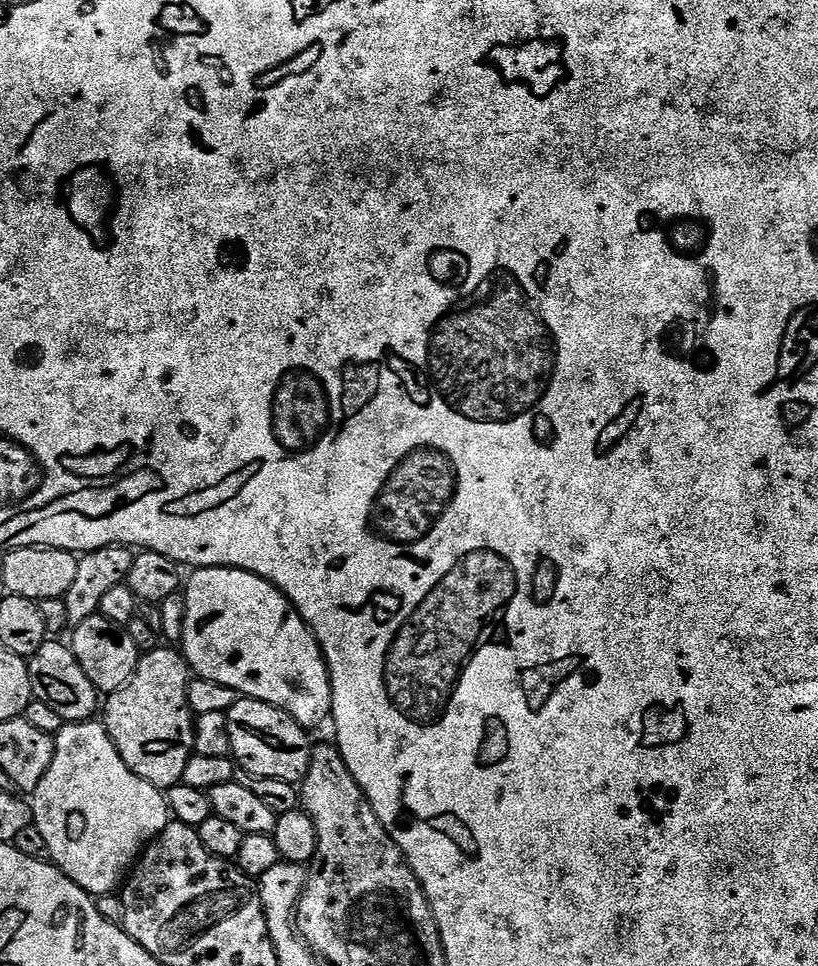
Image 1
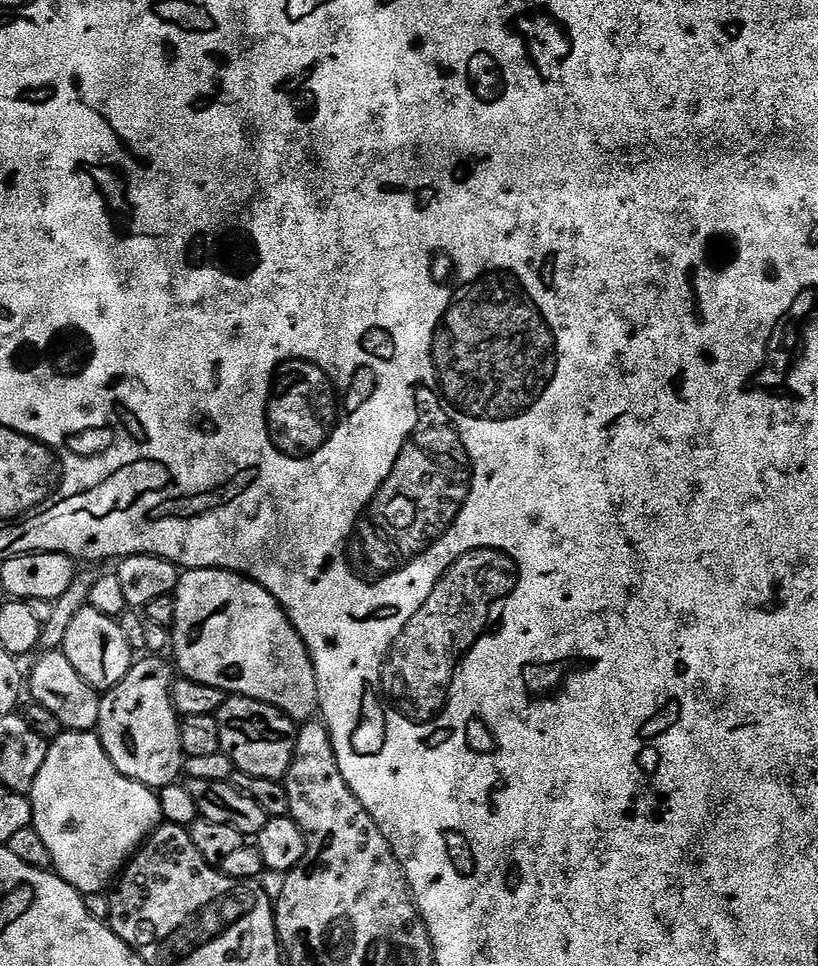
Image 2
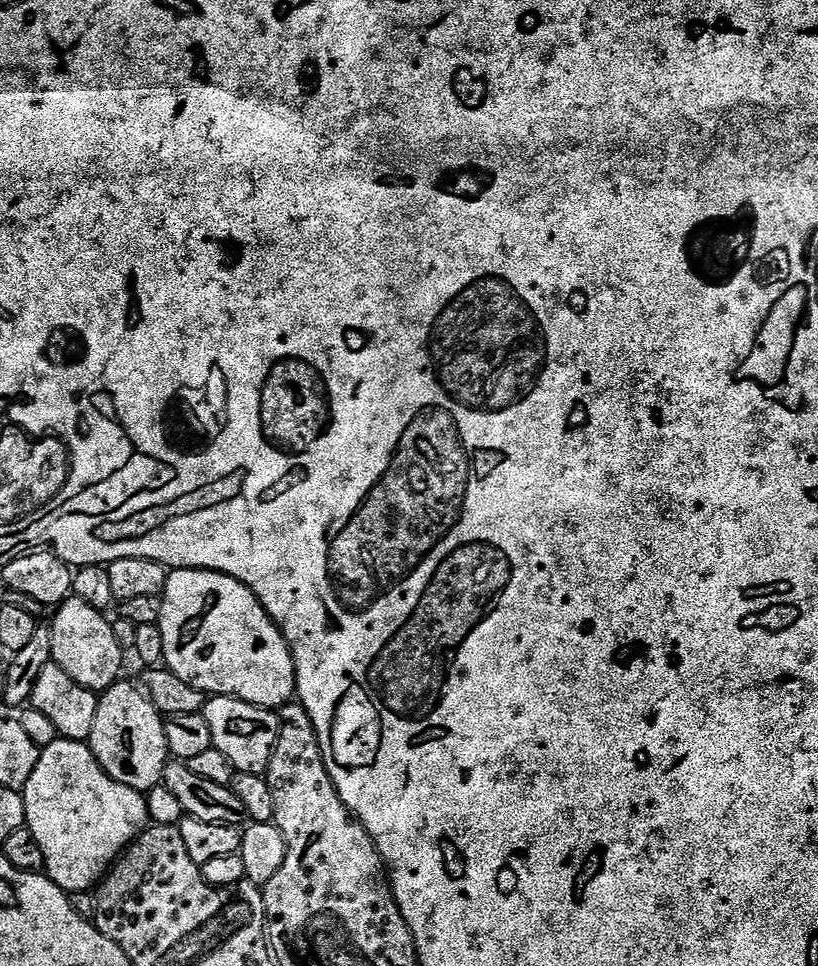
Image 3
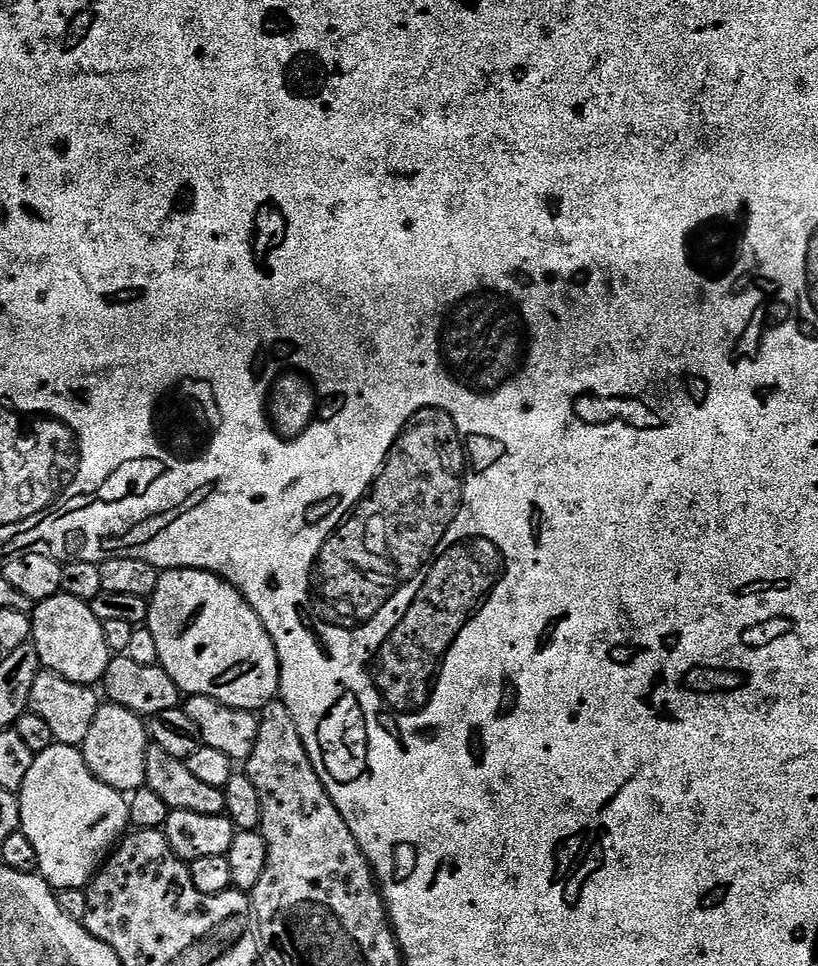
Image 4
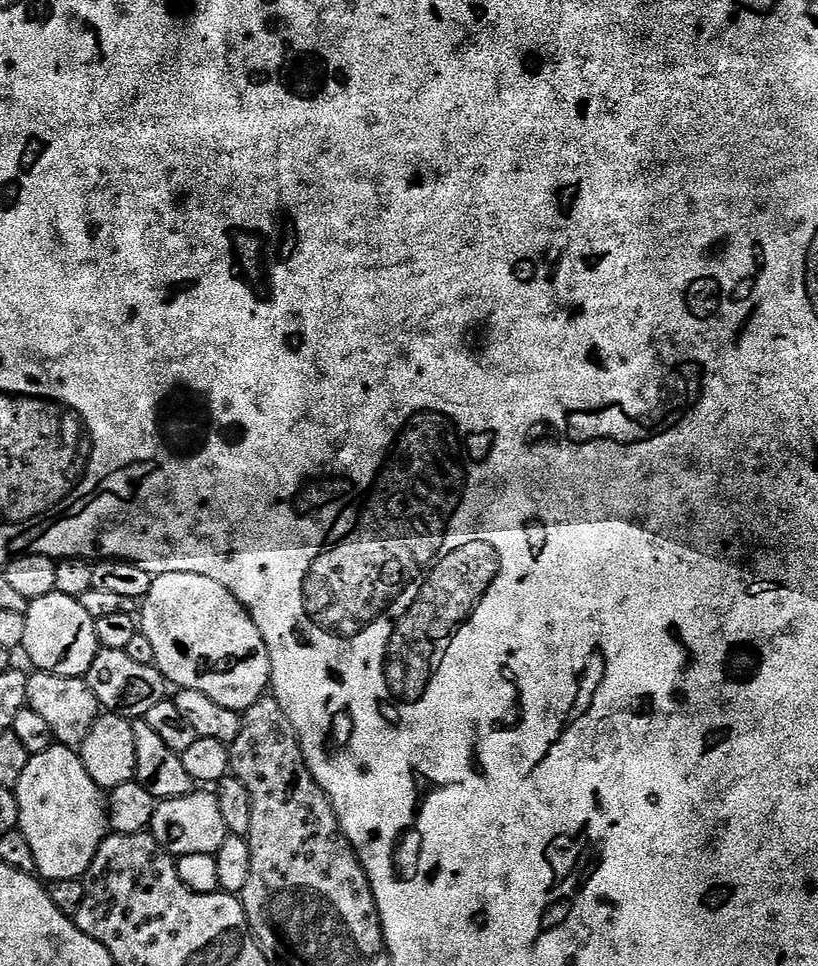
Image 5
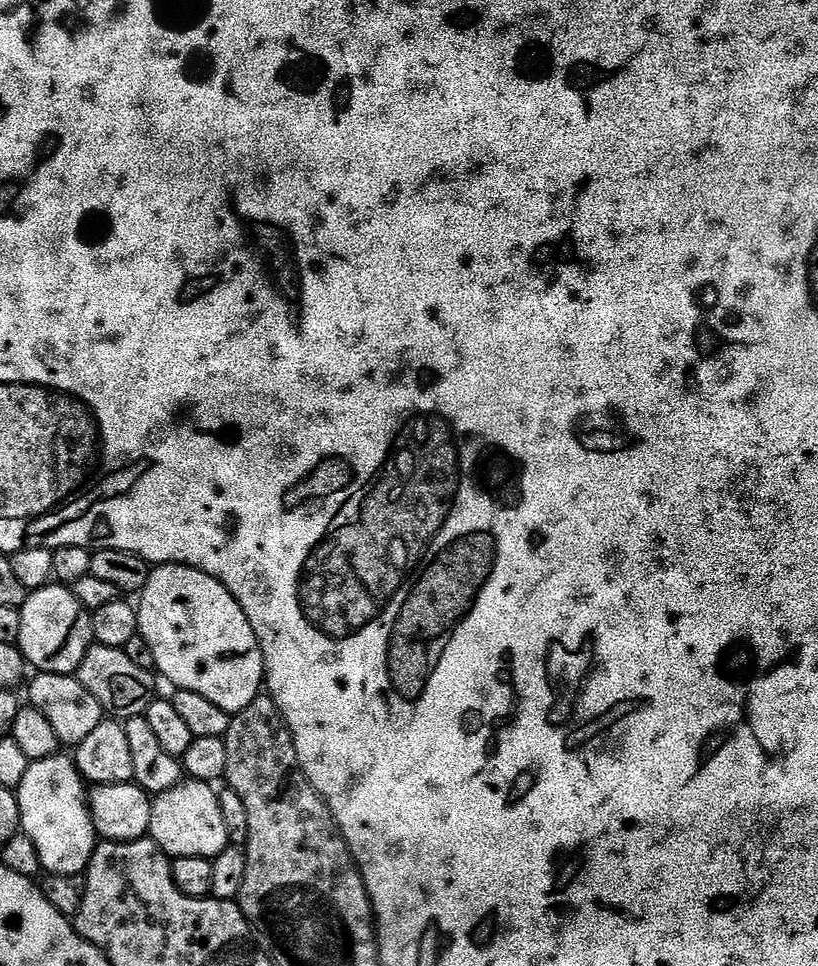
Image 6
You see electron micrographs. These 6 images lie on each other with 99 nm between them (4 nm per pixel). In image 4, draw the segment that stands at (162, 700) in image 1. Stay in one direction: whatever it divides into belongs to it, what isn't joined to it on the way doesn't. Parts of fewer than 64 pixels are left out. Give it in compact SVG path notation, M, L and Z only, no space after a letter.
M104 702L98 714L94 714L94 723L90 726L90 734L86 734L82 751L86 766L90 766L99 780L114 790L131 794L145 787L149 747L150 737L145 717L117 704Z

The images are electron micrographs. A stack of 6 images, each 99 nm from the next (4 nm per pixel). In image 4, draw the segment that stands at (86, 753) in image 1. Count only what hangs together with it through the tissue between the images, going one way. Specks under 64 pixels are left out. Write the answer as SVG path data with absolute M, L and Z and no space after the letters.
M54 742L46 750L36 753L30 771L26 774L26 782L22 782L20 787L18 799L20 802L19 831L24 832L26 838L30 838L34 851L38 853L40 867L38 875L53 890L87 889L99 872L100 865L108 859L118 841L130 828L129 797L99 780L90 770L90 766L86 766L83 751L71 744Z

